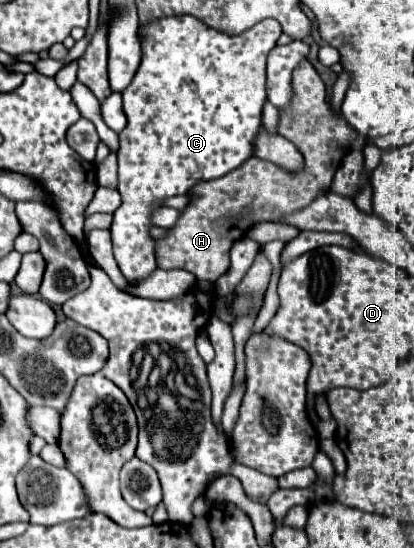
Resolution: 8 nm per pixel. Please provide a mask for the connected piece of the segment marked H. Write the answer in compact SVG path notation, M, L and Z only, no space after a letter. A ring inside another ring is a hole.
M305 59L295 71L293 71L293 99L291 99L291 107L289 107L289 117L287 123L281 125L279 133L289 139L303 155L305 163L303 163L303 171L297 171L297 179L289 179L289 171L283 171L281 167L277 167L275 163L259 159L252 156L247 159L241 167L233 169L231 173L213 179L213 181L201 181L197 183L187 195L191 195L191 203L181 211L179 221L167 231L167 235L159 241L155 241L155 257L157 257L157 267L159 269L185 269L189 273L193 273L197 277L197 281L209 281L215 283L221 275L227 273L229 269L229 249L231 249L231 239L237 241L241 239L249 225L265 221L265 219L279 219L291 211L303 209L307 207L307 203L311 203L317 195L329 191L331 181L335 171L339 169L343 157L347 155L347 151L359 147L363 149L363 137L359 133L355 133L345 119L339 115L335 115L329 107L329 101L325 99L325 83L321 81L321 77L317 75L317 71L313 69L313 65Z

